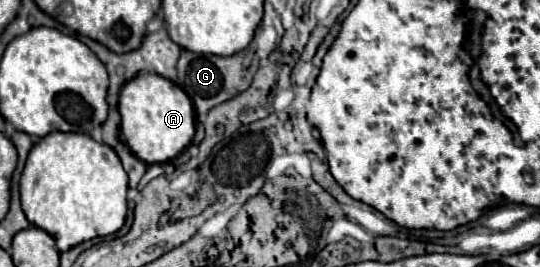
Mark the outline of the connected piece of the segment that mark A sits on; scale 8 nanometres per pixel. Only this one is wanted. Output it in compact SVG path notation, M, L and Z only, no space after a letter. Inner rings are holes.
M154 72L134 76L122 86L118 112L122 116L122 136L130 150L146 164L162 164L178 156L194 138L194 106L186 92L172 80Z

